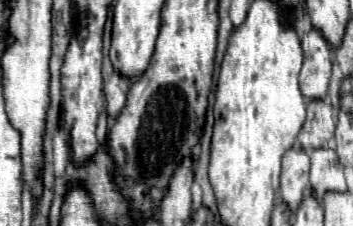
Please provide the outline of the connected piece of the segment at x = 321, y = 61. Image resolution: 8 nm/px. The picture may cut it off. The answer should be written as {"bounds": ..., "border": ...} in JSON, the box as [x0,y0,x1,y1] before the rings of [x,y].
{"bounds":[299,31,331,99],"border":[[[311,31],[301,43],[303,69],[299,75],[299,89],[305,99],[325,99],[331,79],[331,47],[319,31]]]}

